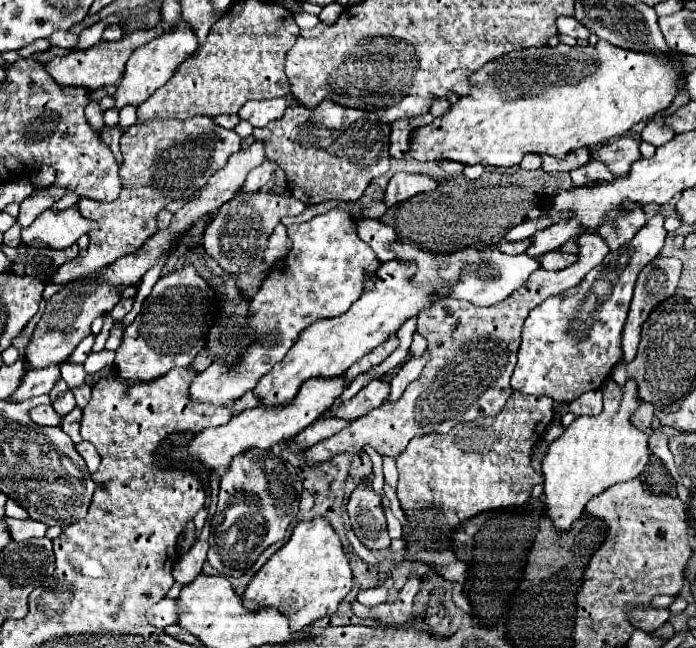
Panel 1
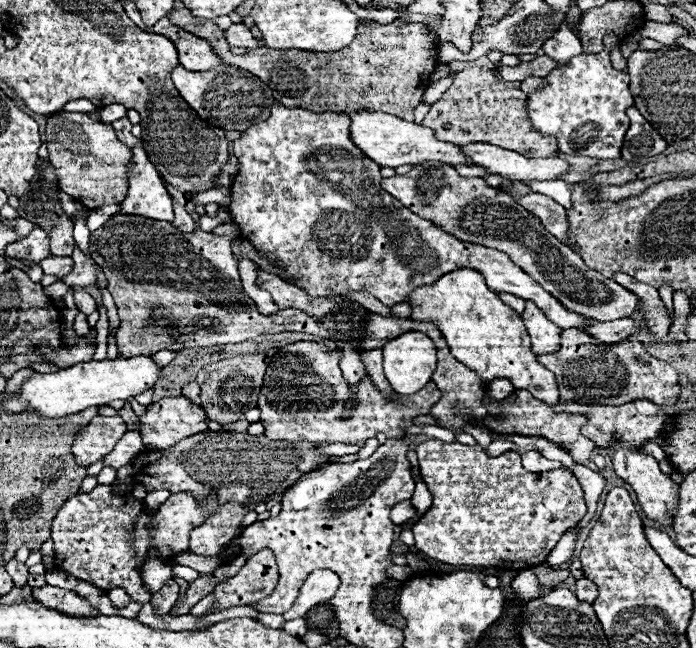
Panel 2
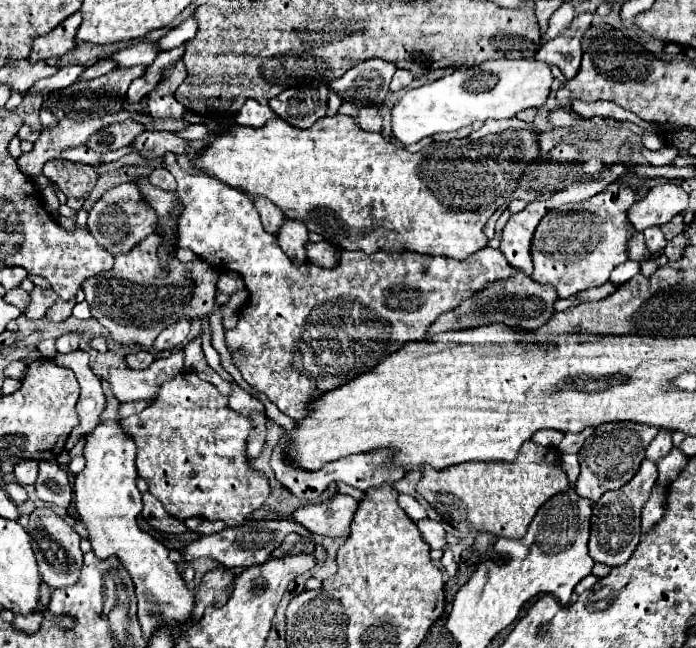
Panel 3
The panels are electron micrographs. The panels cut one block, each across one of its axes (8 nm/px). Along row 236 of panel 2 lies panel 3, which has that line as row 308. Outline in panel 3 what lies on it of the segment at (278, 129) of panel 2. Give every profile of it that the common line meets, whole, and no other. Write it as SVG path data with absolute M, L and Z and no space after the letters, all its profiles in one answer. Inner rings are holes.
M172 152L162 156L162 164L176 178L178 196L184 202L184 212L178 220L178 246L190 248L196 256L218 268L238 272L250 290L250 302L240 310L238 326L226 332L226 344L246 352L246 358L238 358L236 362L238 370L252 388L264 392L282 414L296 422L308 414L306 402L310 394L328 392L338 384L372 370L406 342L414 342L424 336L440 314L454 310L460 302L484 290L486 284L506 280L516 272L502 252L492 250L490 246L466 260L422 256L416 252L388 254L382 250L368 256L358 250L342 252L340 264L332 270L318 268L310 262L294 264L286 258L276 238L262 228L258 210L250 196L244 196L244 192L238 192L216 178L184 172Z

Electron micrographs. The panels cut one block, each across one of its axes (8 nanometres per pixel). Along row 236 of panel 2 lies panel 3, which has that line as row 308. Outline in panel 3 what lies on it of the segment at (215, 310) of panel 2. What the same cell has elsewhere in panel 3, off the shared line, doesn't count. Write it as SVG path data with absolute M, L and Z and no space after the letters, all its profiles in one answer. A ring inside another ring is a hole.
M158 234L148 236L134 246L128 254L116 256L114 268L100 276L88 278L82 286L86 302L92 308L92 316L108 330L110 338L118 344L140 344L152 348L156 336L168 326L180 320L202 320L214 312L220 312L224 330L238 324L238 314L226 306L216 304L216 282L222 274L220 268L196 258L188 264L180 262L180 268L162 268L158 260L158 248L162 238Z

